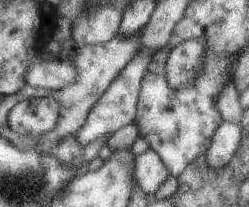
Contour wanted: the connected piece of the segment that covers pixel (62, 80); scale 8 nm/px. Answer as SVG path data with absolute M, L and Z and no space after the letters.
M66 59L29 62L24 73L25 84L45 89L59 89L73 83L75 68Z

